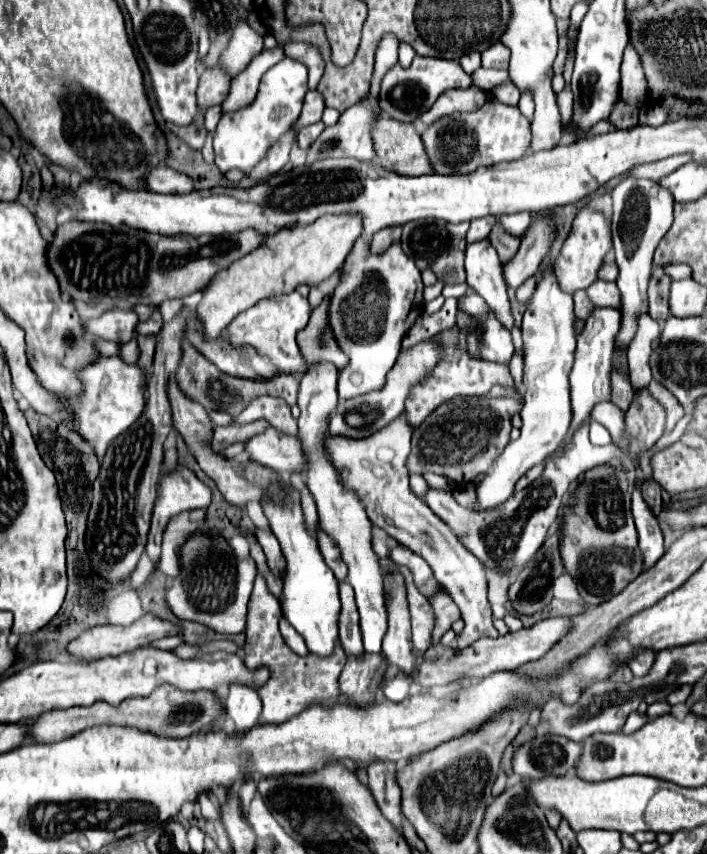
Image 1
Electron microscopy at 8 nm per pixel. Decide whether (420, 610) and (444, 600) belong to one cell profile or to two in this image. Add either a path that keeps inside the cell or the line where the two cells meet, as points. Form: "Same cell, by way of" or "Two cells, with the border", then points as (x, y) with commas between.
Two cells, with the border (429, 598), (429, 602), (433, 607), (436, 618), (435, 627), (433, 630), (432, 646)

